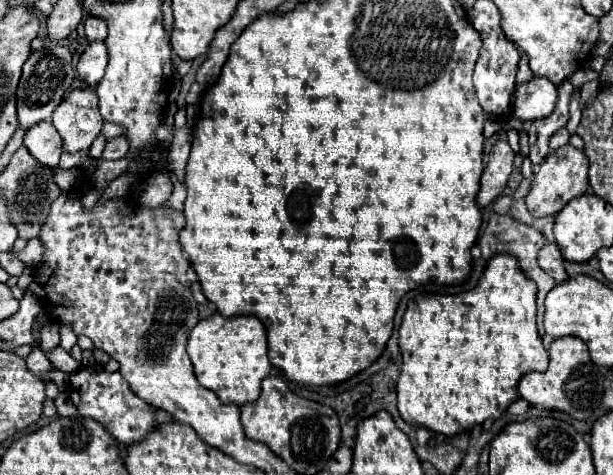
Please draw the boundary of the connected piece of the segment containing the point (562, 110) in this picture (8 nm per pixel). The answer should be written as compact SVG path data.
M565 80L561 86L557 86L557 104L555 110L547 118L539 118L535 122L529 122L527 134L529 134L529 160L533 164L539 164L551 150L549 150L549 138L567 124L569 120L569 96L573 92L573 86L569 80Z

